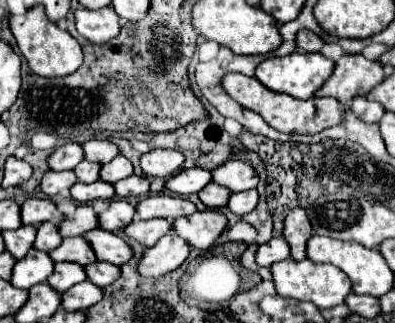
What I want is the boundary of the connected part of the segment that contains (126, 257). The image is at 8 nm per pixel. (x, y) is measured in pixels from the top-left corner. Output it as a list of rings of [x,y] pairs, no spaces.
[[[90,231],[90,235],[84,235],[84,239],[94,245],[94,251],[98,255],[98,261],[106,261],[112,265],[124,265],[132,259],[134,251],[132,247],[118,235],[110,231]]]

